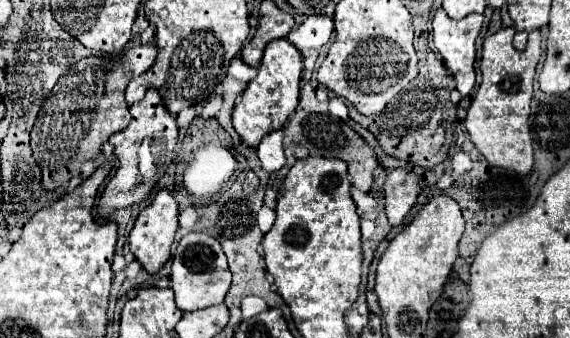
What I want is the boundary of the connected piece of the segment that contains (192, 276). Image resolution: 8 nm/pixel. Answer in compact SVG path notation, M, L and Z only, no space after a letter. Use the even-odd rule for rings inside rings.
M189 232L177 246L171 270L171 288L175 292L177 308L183 312L193 312L221 304L231 286L231 272L227 268L227 258L221 244L205 232Z

